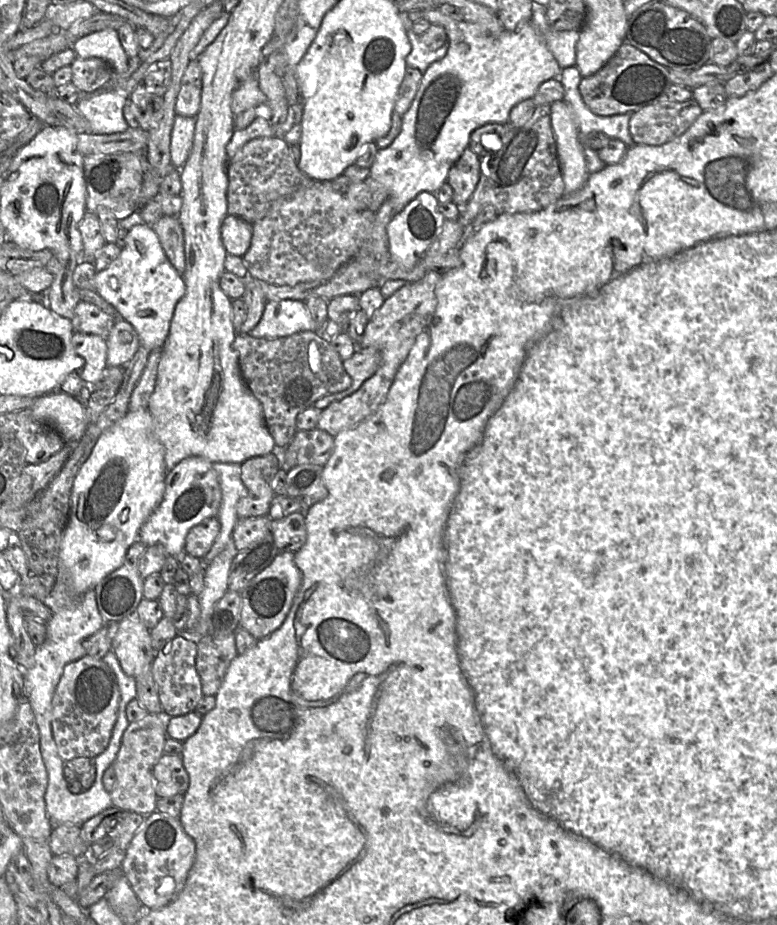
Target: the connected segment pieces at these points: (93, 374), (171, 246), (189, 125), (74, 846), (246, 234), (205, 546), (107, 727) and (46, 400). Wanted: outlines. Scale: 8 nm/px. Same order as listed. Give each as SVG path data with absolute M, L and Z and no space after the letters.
M75 332L73 348L85 360L80 376L87 384L96 384L103 379L107 367L107 340L91 334Z
M164 215L152 229L174 268L183 276L185 271L185 245L183 228L178 216Z
M176 115L170 135L170 161L182 169L193 146L196 117Z
M65 823L53 828L50 848L53 855L83 858L89 855L90 845L81 837L81 825Z
M227 215L221 226L221 240L230 255L243 257L252 241L251 224L237 216Z
M217 517L206 518L192 527L186 536L184 553L202 559L212 548L220 527Z
M84 655L64 667L52 703L53 736L64 762L77 757L93 760L107 748L117 720L119 701L116 675L103 659Z
M64 391L38 397L30 409L33 416L54 429L65 444L79 442L90 425L85 405Z

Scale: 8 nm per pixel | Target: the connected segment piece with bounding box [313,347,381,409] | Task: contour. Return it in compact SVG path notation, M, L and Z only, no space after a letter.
M375 347L358 350L356 348L356 352L350 358L342 361L343 367L351 380L349 387L318 399L313 403L313 406L319 409L324 409L331 403L352 395L377 371L380 362L381 355Z

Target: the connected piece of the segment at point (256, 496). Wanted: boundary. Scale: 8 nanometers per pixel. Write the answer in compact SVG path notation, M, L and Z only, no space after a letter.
M277 451L252 457L241 464L241 479L247 495L236 504L238 518L267 515L274 493L272 481L280 469Z

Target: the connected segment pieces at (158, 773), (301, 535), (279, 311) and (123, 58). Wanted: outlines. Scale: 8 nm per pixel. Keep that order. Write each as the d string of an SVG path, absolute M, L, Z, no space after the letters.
M163 754L152 769L155 792L159 798L185 794L189 775L181 755Z
M306 511L272 520L270 533L279 552L297 552L307 540Z
M284 299L269 301L259 323L250 331L254 338L275 339L299 331L313 331L322 336L304 301Z
M105 28L84 35L74 42L72 49L77 57L83 59L103 59L110 65L114 74L122 74L128 68L128 57L115 29Z

